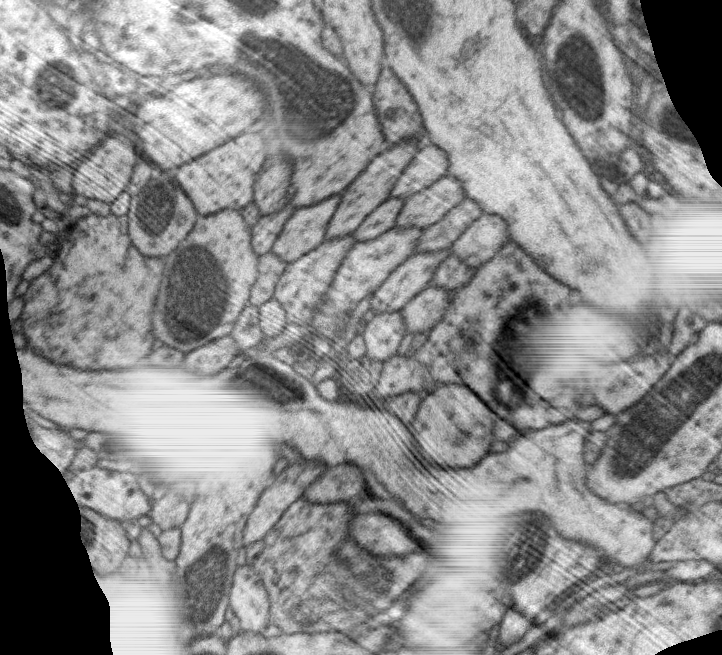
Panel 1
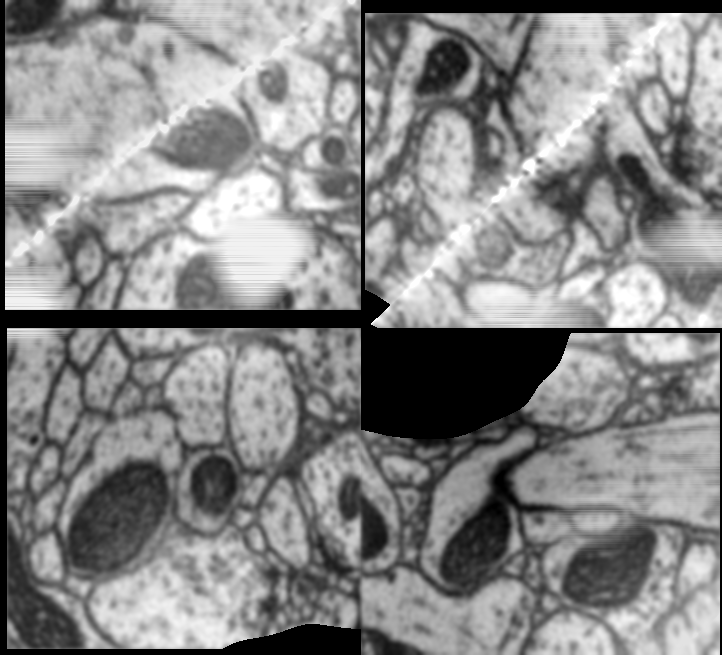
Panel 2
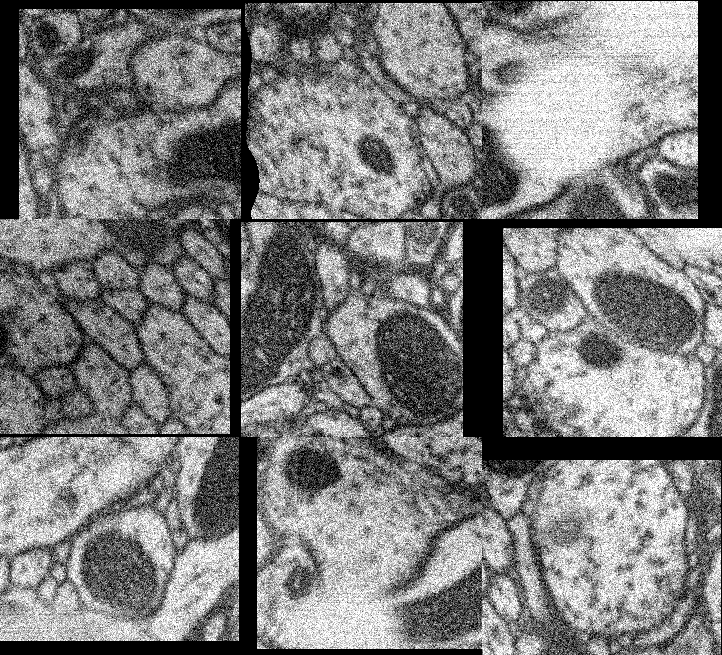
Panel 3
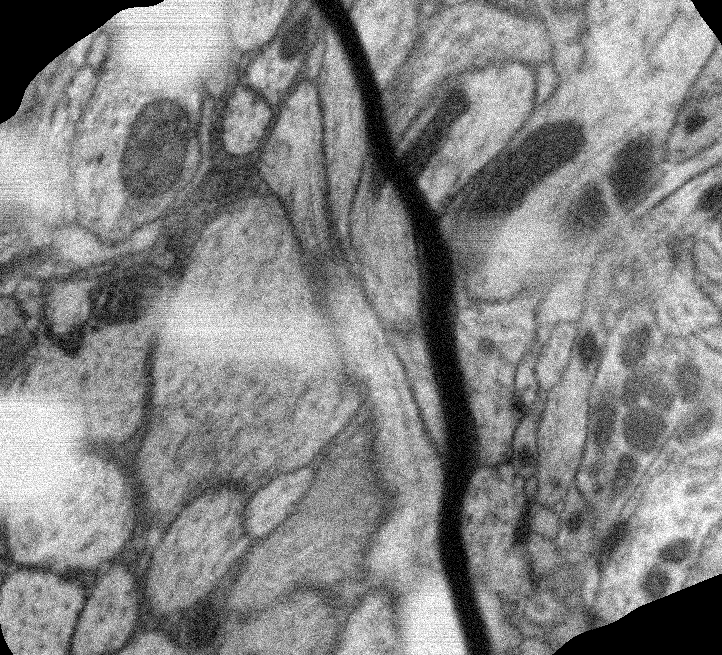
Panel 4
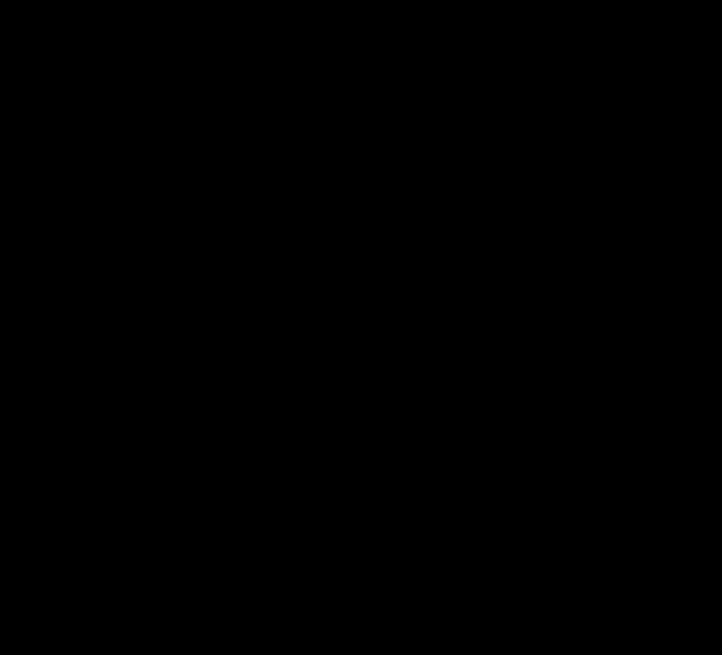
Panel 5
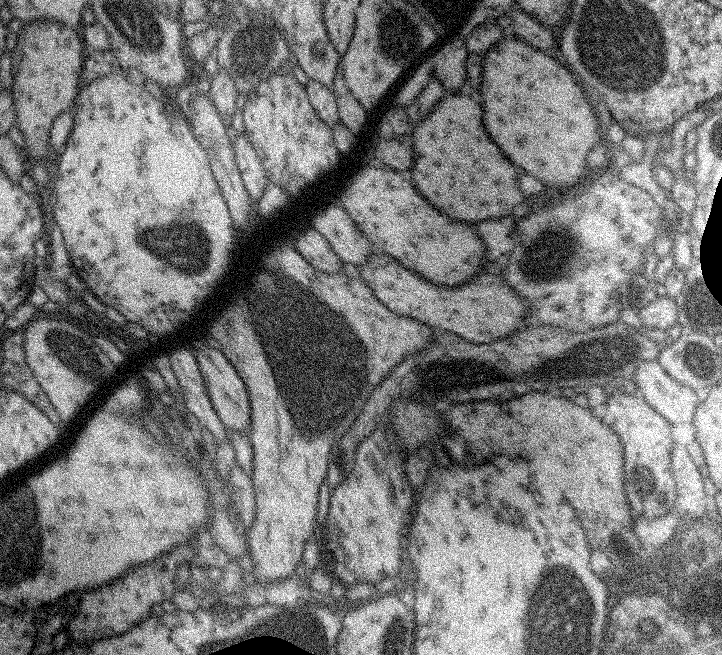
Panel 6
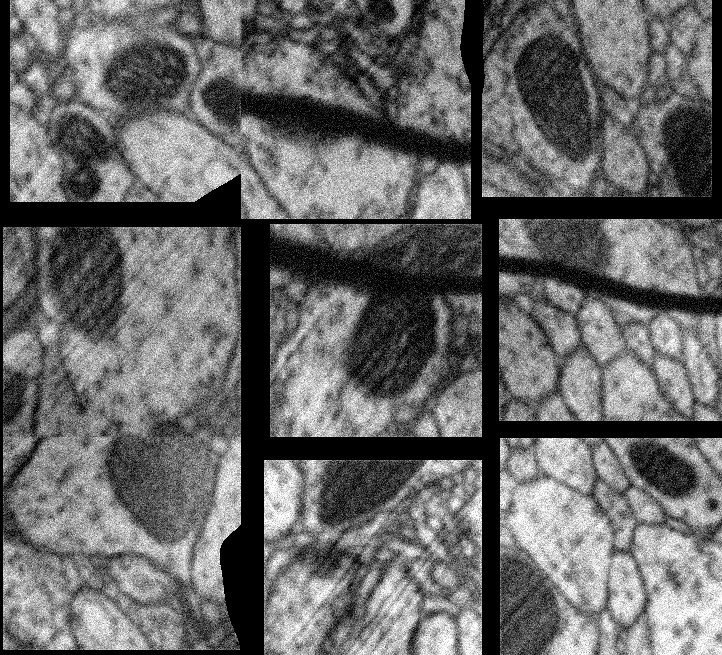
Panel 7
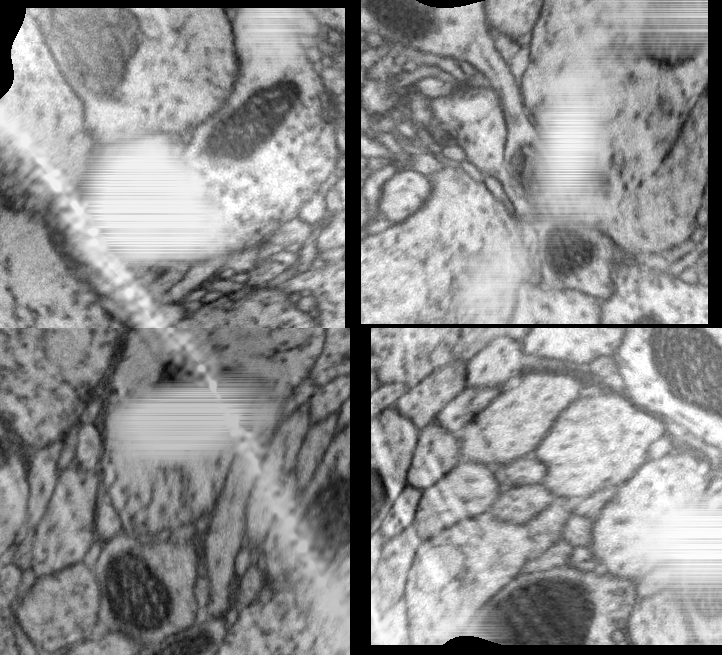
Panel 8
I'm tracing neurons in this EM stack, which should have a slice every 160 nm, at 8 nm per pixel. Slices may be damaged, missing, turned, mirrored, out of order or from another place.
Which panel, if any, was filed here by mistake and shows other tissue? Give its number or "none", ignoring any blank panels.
4

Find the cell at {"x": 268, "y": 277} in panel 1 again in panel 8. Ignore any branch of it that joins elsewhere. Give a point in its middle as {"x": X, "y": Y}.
{"x": 398, "y": 554}

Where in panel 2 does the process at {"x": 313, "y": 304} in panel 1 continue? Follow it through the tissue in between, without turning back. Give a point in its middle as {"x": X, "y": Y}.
{"x": 66, "y": 406}

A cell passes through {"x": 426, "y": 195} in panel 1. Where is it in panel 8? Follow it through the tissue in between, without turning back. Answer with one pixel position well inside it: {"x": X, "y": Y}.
{"x": 497, "y": 366}

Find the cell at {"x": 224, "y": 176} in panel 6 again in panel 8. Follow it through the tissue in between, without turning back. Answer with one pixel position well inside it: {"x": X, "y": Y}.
{"x": 224, "y": 535}

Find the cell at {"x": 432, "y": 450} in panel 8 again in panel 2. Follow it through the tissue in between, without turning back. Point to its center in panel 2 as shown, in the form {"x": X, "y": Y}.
{"x": 98, "y": 301}

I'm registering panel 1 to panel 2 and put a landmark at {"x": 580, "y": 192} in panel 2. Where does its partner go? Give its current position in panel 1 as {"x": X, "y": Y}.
{"x": 342, "y": 482}

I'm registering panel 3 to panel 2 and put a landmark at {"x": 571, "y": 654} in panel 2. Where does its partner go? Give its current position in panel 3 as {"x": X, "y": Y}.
{"x": 591, "y": 487}

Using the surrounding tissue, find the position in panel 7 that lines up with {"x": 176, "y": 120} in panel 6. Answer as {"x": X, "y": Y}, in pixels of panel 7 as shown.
{"x": 298, "y": 190}

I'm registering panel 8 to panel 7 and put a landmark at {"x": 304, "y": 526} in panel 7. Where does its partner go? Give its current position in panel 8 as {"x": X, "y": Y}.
{"x": 472, "y": 46}

